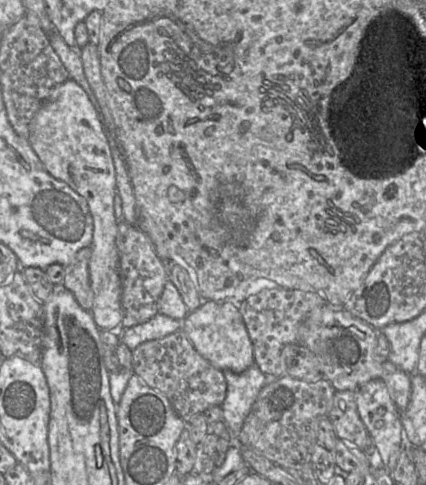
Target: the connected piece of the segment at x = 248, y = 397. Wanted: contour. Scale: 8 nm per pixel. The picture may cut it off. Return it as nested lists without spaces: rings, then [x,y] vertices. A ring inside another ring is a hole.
[[[255,362],[241,373],[222,371],[227,382],[226,397],[220,406],[222,420],[229,432],[233,436],[238,436],[261,389],[275,382],[278,377],[273,374],[264,374]]]

